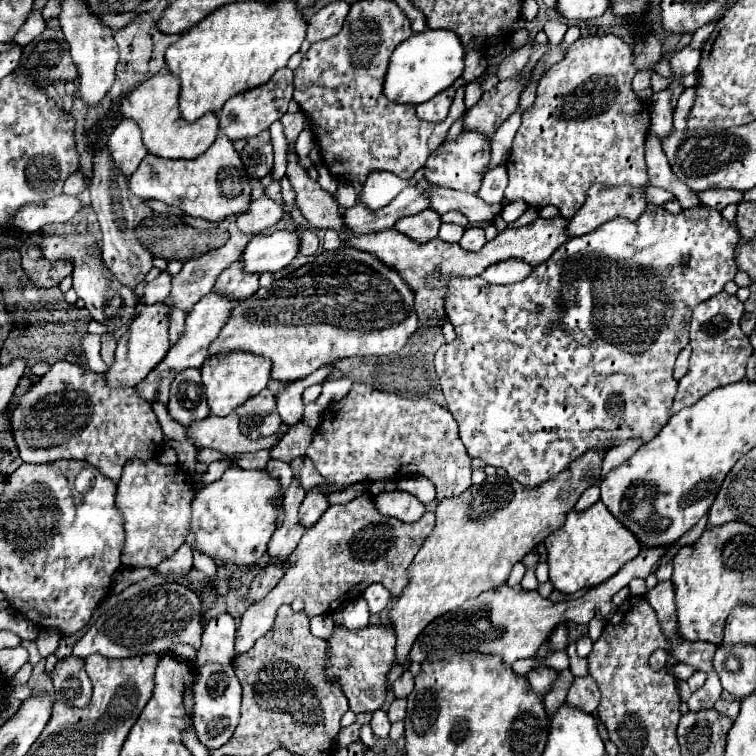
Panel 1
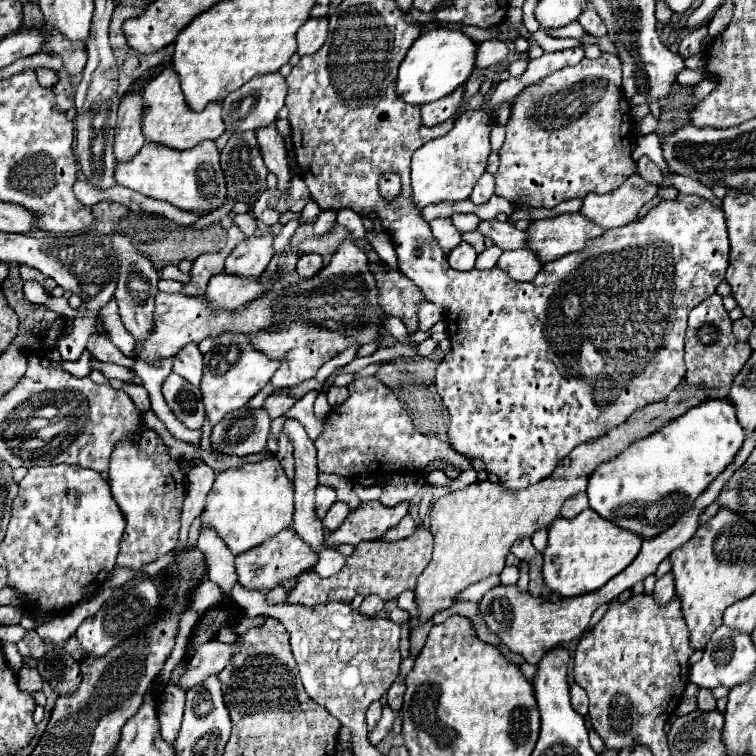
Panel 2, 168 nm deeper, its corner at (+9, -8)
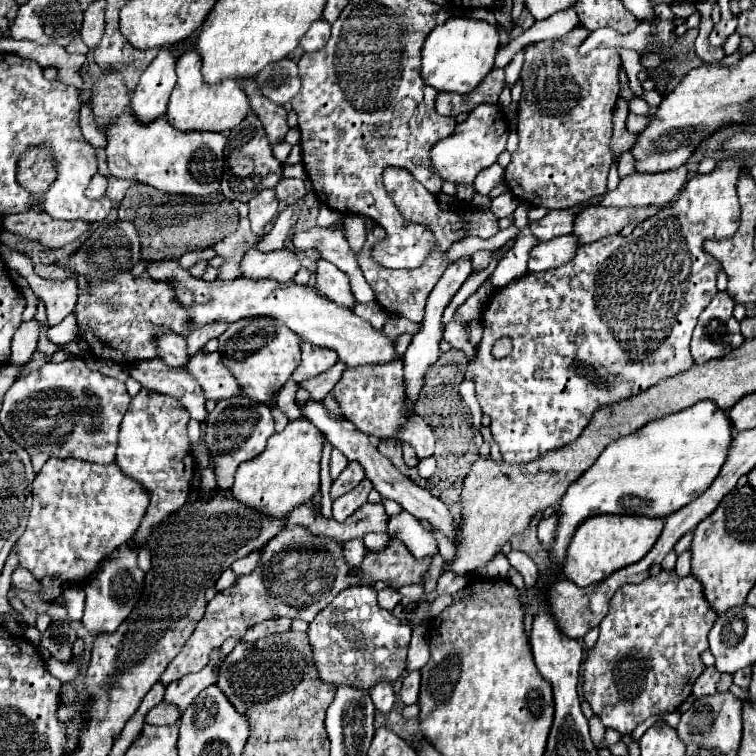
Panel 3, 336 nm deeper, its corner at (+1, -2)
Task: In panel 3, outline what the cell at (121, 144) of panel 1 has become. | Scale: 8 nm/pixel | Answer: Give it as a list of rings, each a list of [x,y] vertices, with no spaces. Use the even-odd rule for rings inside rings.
[[[162,48],[140,76],[132,94],[132,110],[140,122],[152,122],[166,112],[170,94],[178,80],[174,74],[176,60],[178,58],[170,50]]]

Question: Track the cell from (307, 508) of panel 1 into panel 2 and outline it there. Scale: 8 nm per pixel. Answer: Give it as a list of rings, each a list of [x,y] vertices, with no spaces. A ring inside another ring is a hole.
[[[318,486],[316,488],[316,516],[324,518],[328,508],[336,502],[336,492],[330,486]]]

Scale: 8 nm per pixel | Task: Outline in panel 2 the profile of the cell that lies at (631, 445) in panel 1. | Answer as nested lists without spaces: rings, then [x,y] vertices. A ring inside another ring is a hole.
[[[712,294],[706,302],[698,304],[688,318],[686,328],[686,376],[684,382],[694,388],[704,388],[708,398],[728,398],[734,376],[742,370],[742,364],[750,358],[752,348],[746,342],[738,342],[732,334],[732,320],[722,306],[722,296]]]

